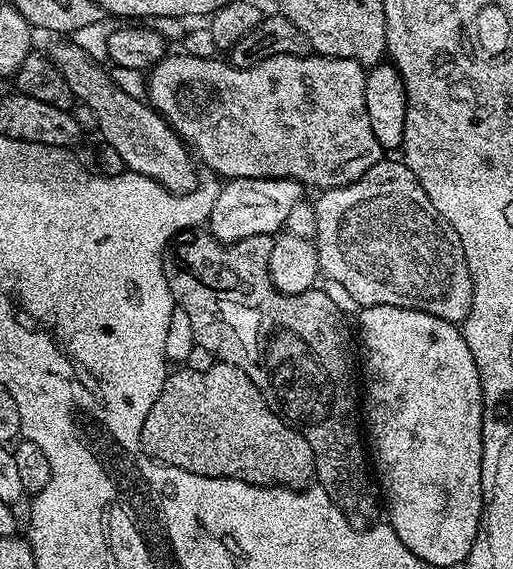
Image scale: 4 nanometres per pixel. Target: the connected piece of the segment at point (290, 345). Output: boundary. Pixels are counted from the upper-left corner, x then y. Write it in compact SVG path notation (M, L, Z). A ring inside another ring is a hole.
M185 230L178 233L172 239L172 243L167 252L164 253L164 273L166 282L172 291L173 301L184 311L184 316L188 319L186 328L194 332L194 338L198 346L204 346L210 354L215 356L217 361L238 366L238 370L248 373L250 382L258 386L258 390L266 398L266 402L278 415L288 421L293 428L297 428L310 442L310 450L314 450L314 462L316 463L315 483L342 510L346 522L354 526L354 530L368 532L371 528L376 528L382 522L382 493L380 485L370 467L370 452L366 447L366 436L362 431L362 392L358 387L358 364L352 361L352 340L354 344L354 332L348 329L348 324L344 321L344 312L327 296L324 292L309 290L302 294L287 296L284 292L279 292L270 278L270 254L274 254L275 239L272 236L255 236L254 238L242 238L233 244L223 244L220 240L212 237L212 233L207 230Z

